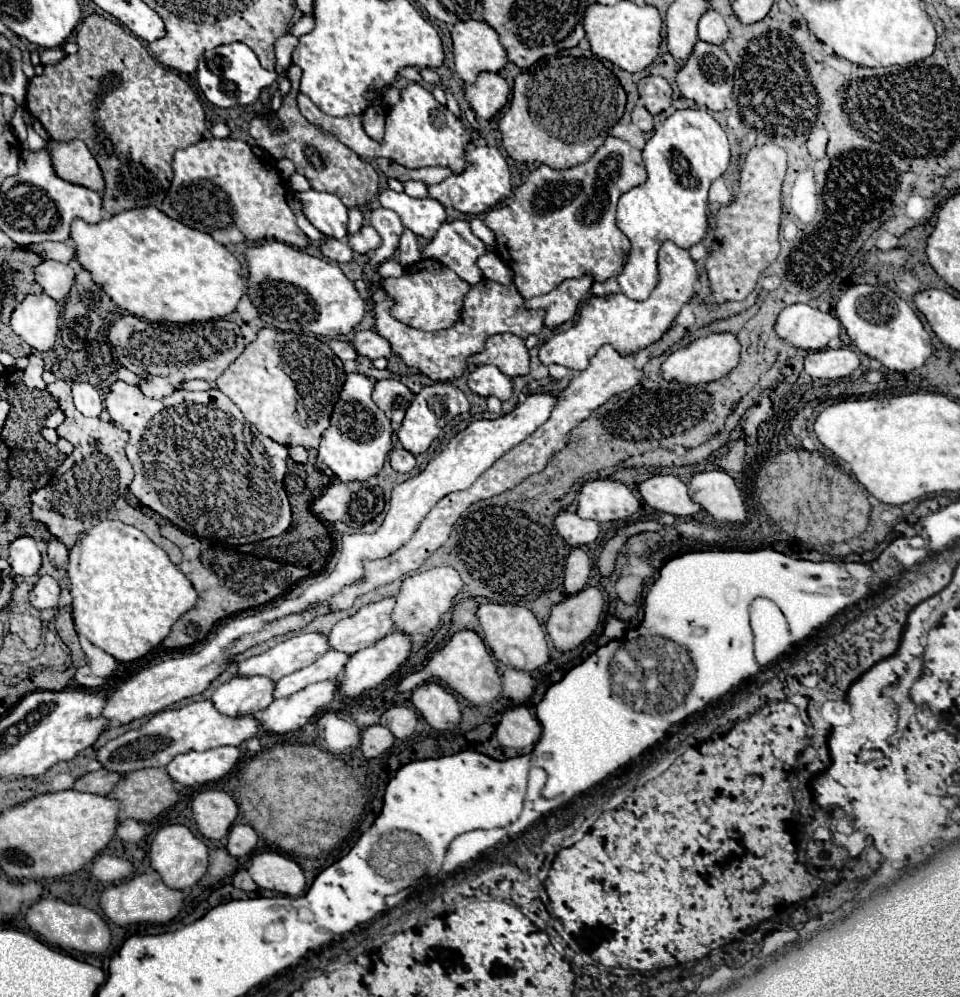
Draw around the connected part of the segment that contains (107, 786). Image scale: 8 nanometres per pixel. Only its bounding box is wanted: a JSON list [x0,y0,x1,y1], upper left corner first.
[75,770,127,796]

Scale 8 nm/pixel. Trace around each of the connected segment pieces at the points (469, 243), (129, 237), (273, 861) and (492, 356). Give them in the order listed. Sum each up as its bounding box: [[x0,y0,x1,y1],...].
[[423,220,489,284],[71,206,245,322],[247,852,305,896],[467,334,529,376]]

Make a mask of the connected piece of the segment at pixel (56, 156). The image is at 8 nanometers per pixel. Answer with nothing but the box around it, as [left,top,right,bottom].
[49,140,105,192]

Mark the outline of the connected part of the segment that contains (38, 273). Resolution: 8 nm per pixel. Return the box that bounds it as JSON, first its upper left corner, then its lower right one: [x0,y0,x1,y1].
[35,260,75,300]

